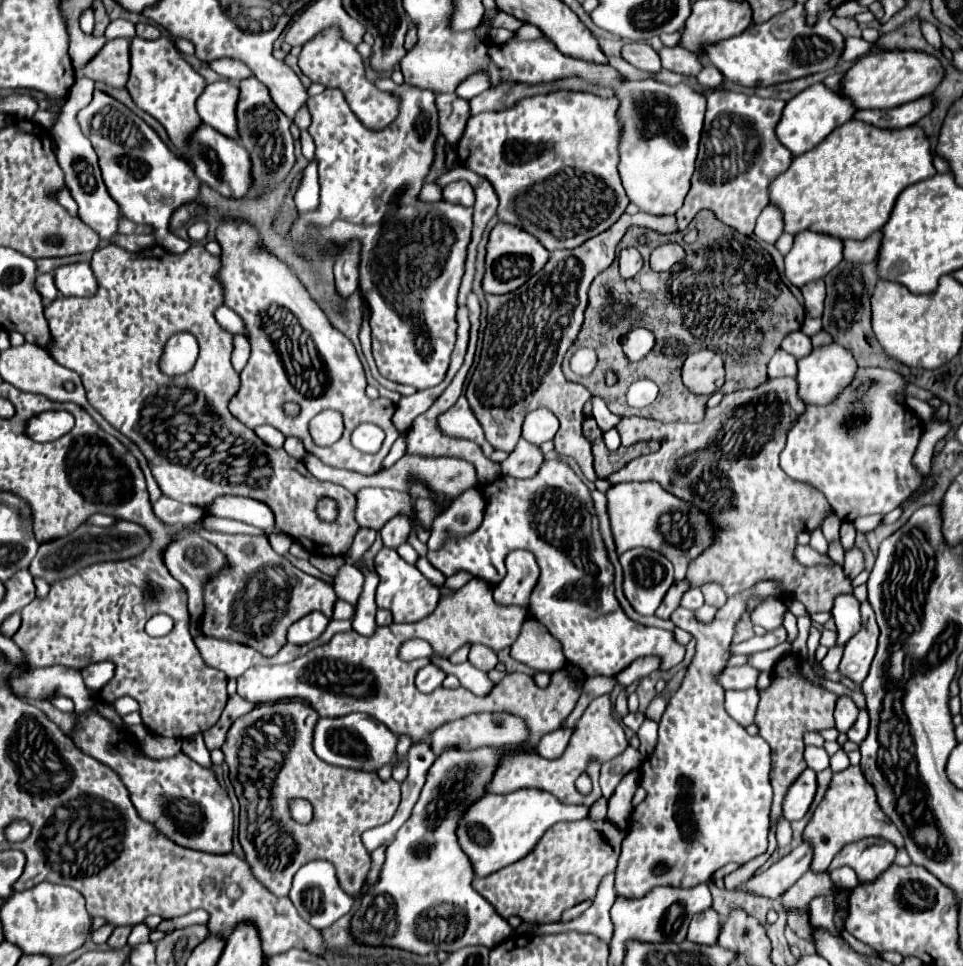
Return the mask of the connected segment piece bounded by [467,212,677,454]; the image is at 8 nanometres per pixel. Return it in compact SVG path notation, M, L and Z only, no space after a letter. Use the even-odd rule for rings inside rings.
M623 214L611 228L577 246L573 256L553 256L543 270L515 292L505 296L485 294L487 328L481 360L467 384L467 400L485 432L485 440L495 450L511 454L519 442L525 414L539 406L563 406L563 428L581 428L585 420L583 406L587 402L605 404L601 398L591 396L585 386L563 380L561 362L581 330L587 290L599 270L613 262L615 246L629 226L643 226L661 234L677 232L675 216Z

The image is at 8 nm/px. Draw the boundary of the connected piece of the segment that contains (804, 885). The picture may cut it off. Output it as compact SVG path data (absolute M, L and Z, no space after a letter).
M809 870L805 872L793 888L789 888L787 892L783 892L781 900L783 906L787 910L787 926L803 940L815 944L813 938L813 928L809 926L809 916L807 916L807 908L809 902L819 896L819 894L831 894L833 892L833 882L829 878L829 872L815 872Z

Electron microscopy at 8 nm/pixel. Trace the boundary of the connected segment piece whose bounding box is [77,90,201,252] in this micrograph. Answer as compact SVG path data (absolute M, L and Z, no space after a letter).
M99 90L95 92L91 104L85 106L77 114L77 122L81 126L81 132L91 140L91 144L99 156L103 182L105 182L111 198L121 206L121 214L135 224L151 226L155 242L157 244L165 242L167 252L185 252L189 248L189 242L185 242L169 232L169 218L179 204L185 204L185 202L197 198L201 192L201 180L195 176L193 166L189 166L183 158L175 156L165 146L165 142L159 138L159 134L145 120L141 120L135 112L131 112L127 106L123 106L121 102L117 102L115 98L111 98L105 92L99 92Z

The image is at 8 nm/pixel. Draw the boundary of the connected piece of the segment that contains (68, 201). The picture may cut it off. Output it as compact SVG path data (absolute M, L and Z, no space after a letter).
M63 188L59 194L57 194L57 200L69 210L69 214L73 216L73 218L79 218L79 212L77 212L77 204L75 204L75 200L71 198L71 194L69 194L69 190L67 188Z

